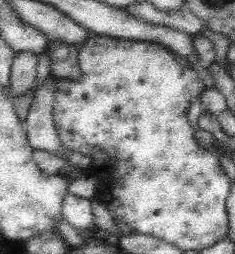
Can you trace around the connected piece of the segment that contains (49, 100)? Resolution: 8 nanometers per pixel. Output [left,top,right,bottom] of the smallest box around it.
[24,75,91,171]

